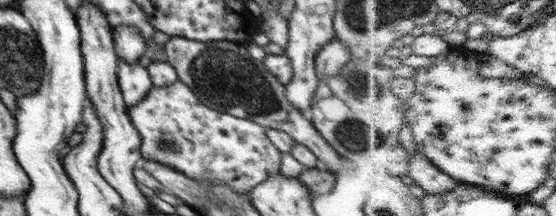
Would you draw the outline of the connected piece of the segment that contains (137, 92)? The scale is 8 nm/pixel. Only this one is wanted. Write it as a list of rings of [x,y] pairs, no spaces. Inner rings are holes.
[[[119,59],[117,72],[118,84],[128,107],[141,102],[152,88],[152,81],[146,67],[140,63],[127,63]]]

